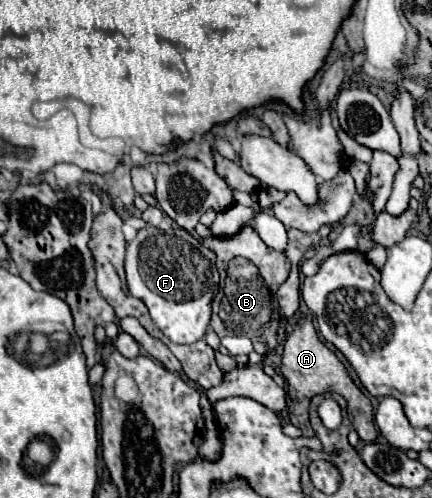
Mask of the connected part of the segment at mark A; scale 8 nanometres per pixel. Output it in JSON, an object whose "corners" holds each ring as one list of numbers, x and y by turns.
{"corners":[[301,318,297,322,295,330,285,340,281,374,287,380,287,388,289,388,289,398,291,398,289,414,291,414,291,422,295,426,299,426,305,436,313,436,313,428,309,426,309,420,307,420,311,398,317,396,317,394,323,394,323,392,337,392,337,394,341,394,347,400,349,418,351,418,351,424,357,430,359,438,363,442,373,442,377,438,377,430,375,430,375,424,373,424,373,408,371,408,369,398,353,384,351,376,347,374,345,366,339,362,335,352,329,350,319,340,313,324,309,320,305,320,305,318]]}

